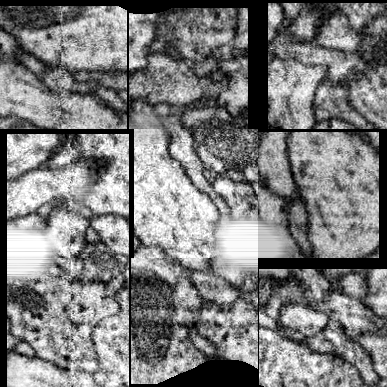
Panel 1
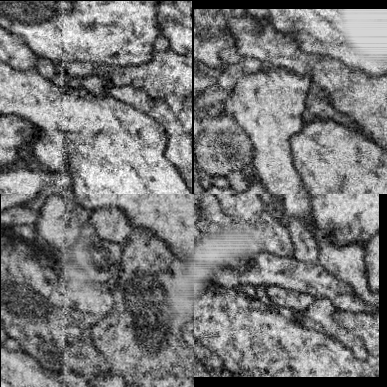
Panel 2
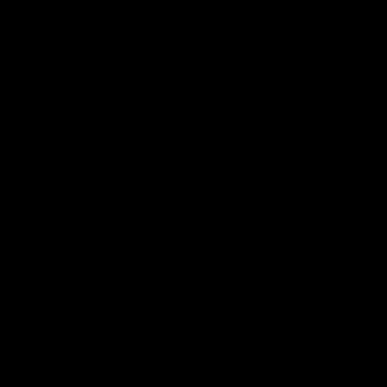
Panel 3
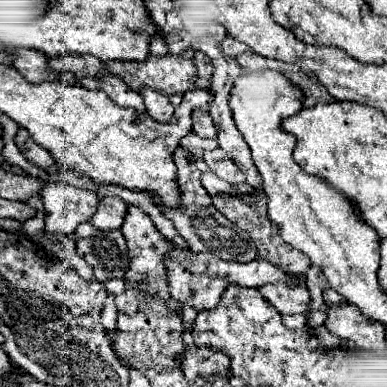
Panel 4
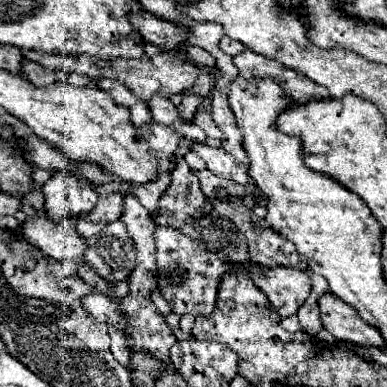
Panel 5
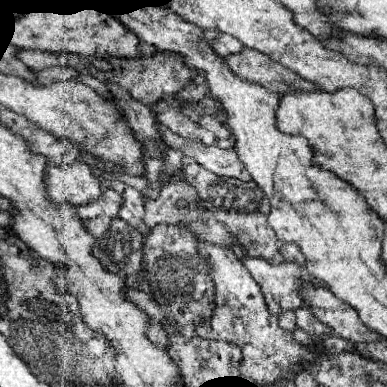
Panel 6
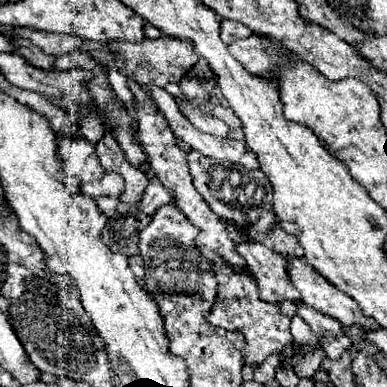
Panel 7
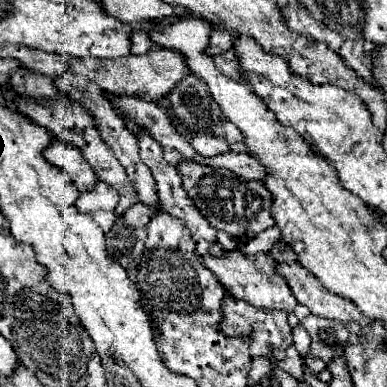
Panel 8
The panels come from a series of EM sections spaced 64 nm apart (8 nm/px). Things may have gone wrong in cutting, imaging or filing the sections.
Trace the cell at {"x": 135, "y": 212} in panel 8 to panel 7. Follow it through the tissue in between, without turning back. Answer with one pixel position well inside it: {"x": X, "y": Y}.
{"x": 156, "y": 195}

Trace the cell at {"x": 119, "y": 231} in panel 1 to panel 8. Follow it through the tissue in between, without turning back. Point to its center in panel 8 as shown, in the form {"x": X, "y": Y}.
{"x": 103, "y": 198}

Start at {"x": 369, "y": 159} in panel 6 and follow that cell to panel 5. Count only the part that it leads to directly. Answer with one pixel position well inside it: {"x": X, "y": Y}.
{"x": 346, "y": 140}

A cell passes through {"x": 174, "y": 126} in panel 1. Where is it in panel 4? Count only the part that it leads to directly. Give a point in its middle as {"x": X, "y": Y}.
{"x": 204, "y": 127}

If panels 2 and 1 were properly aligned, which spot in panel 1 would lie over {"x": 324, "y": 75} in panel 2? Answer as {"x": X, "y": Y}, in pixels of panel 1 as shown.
{"x": 334, "y": 69}

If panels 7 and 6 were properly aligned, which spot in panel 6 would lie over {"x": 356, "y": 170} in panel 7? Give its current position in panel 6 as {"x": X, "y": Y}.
{"x": 351, "y": 177}

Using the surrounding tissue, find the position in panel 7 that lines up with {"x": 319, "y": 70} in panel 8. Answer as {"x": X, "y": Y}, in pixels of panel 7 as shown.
{"x": 328, "y": 62}

